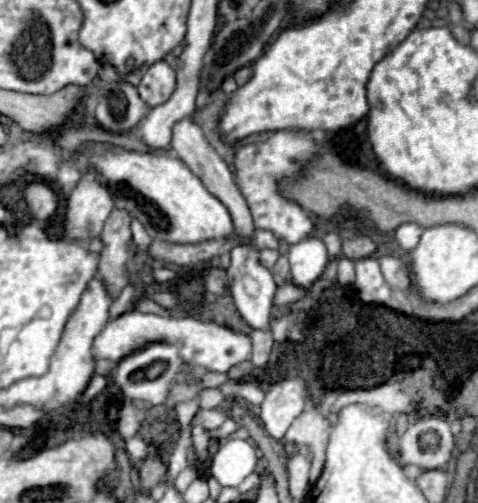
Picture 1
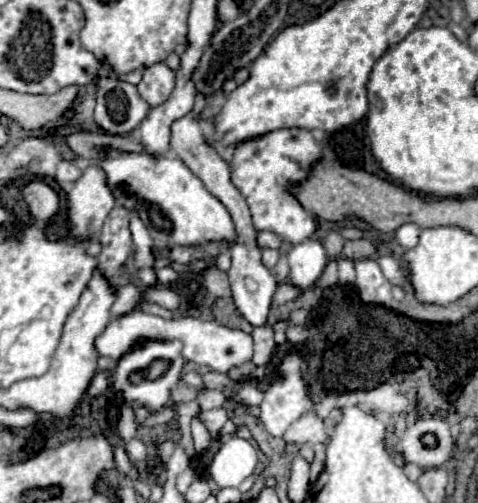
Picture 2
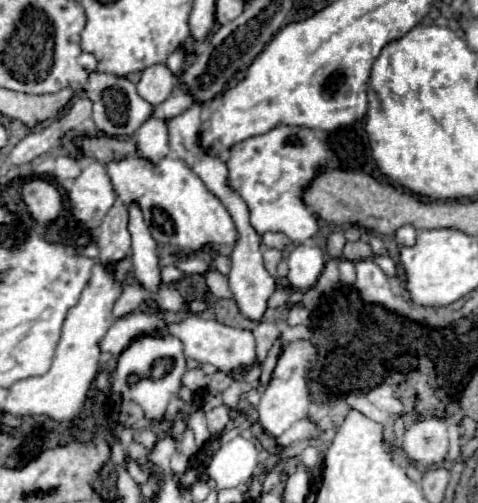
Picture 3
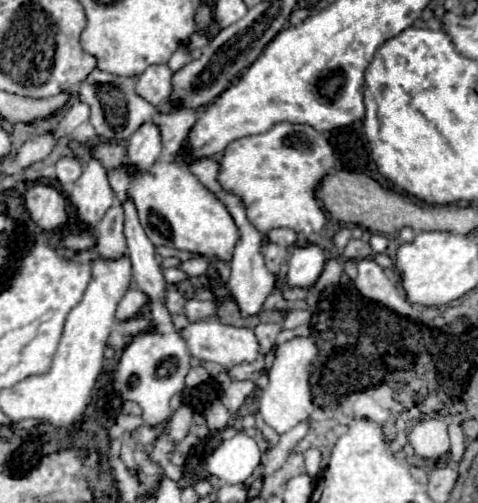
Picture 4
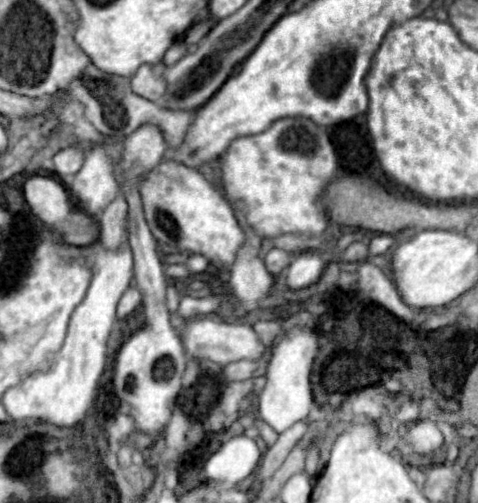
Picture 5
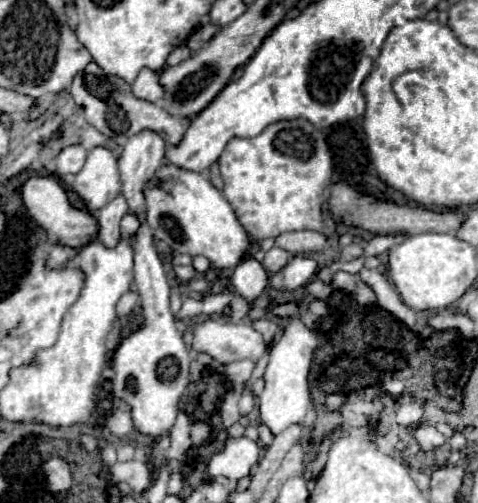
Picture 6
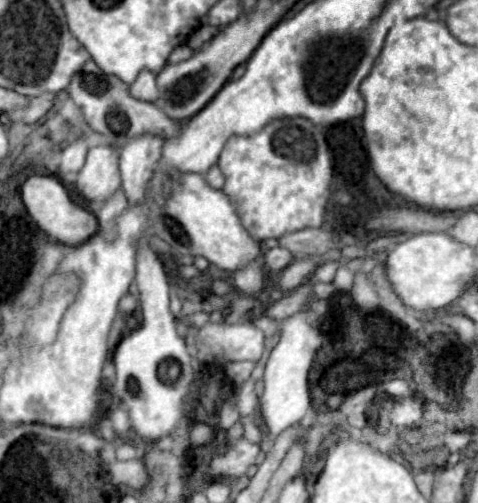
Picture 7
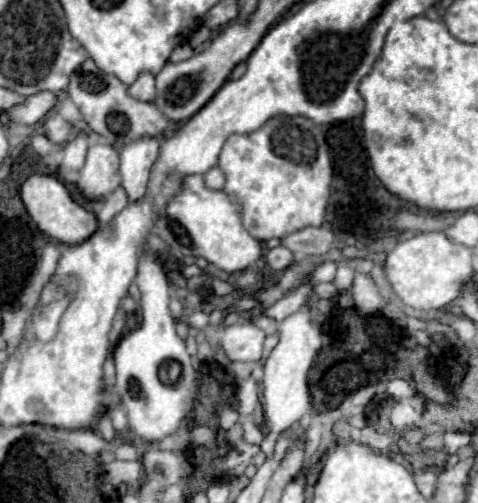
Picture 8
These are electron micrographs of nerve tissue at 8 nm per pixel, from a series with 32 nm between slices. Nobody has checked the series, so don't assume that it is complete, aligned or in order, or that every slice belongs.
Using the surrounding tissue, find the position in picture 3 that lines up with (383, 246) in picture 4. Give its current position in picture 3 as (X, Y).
(382, 248)

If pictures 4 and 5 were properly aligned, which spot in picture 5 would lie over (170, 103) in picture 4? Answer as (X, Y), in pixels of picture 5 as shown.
(169, 100)

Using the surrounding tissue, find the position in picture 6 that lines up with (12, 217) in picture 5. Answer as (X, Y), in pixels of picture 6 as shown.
(9, 219)

